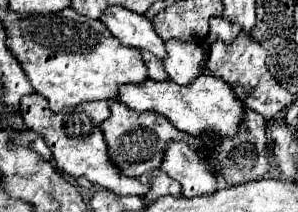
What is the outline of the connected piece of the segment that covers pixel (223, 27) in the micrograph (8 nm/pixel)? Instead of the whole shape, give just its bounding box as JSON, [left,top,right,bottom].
[208,17,240,45]

